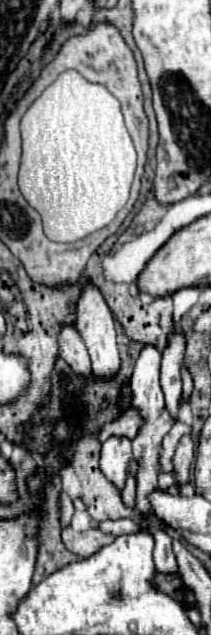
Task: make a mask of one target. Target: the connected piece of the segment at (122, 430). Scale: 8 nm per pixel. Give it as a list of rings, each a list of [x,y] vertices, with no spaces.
[[[129,409],[119,419],[107,423],[105,427],[101,427],[99,441],[103,443],[111,435],[123,435],[123,437],[135,439],[135,433],[139,433],[139,413],[135,413],[135,409]]]

